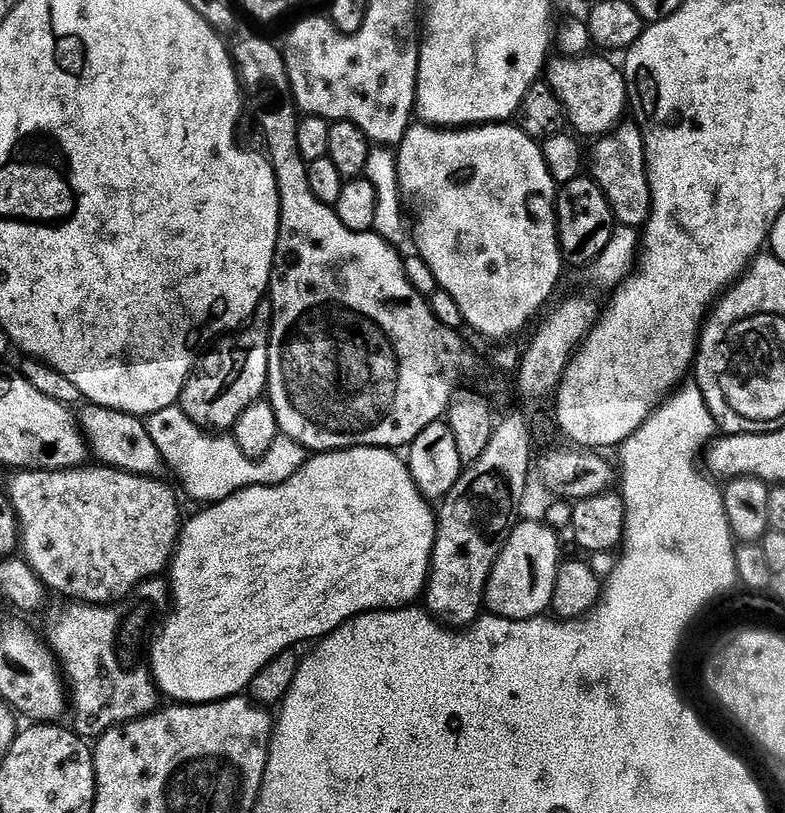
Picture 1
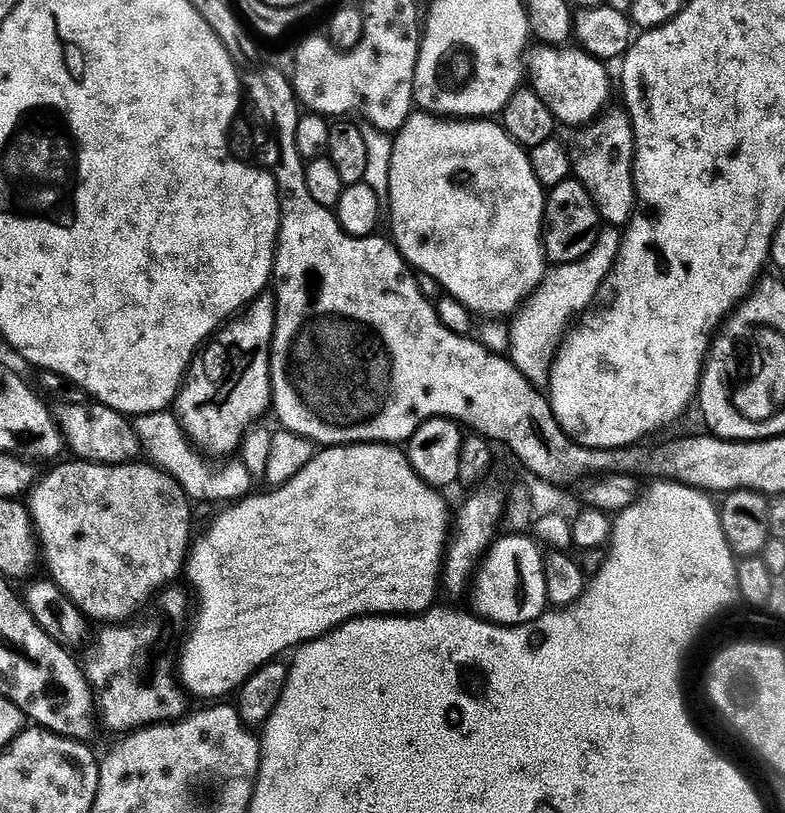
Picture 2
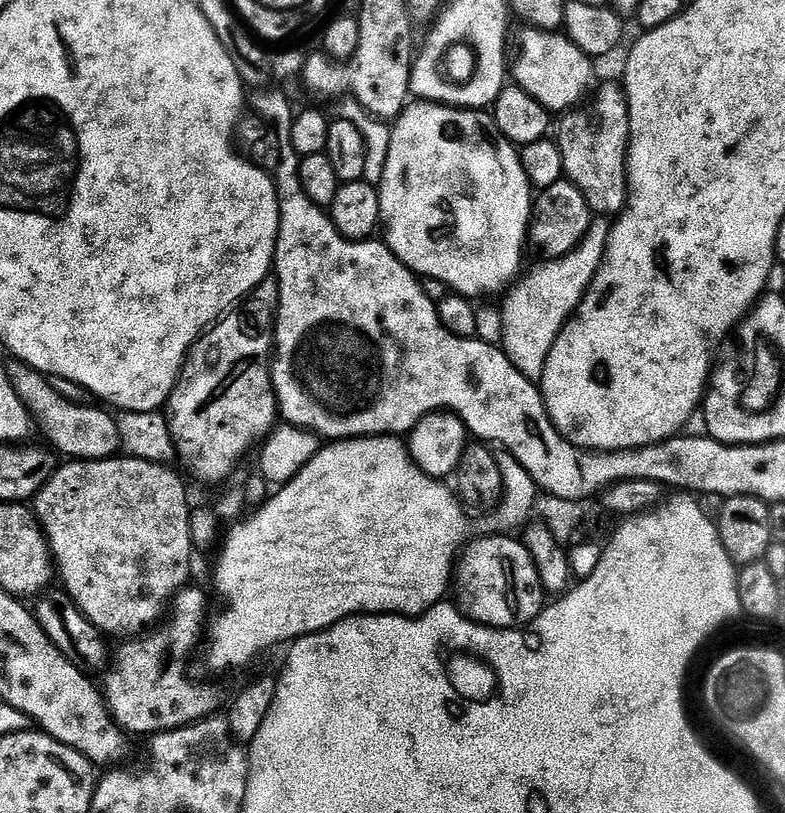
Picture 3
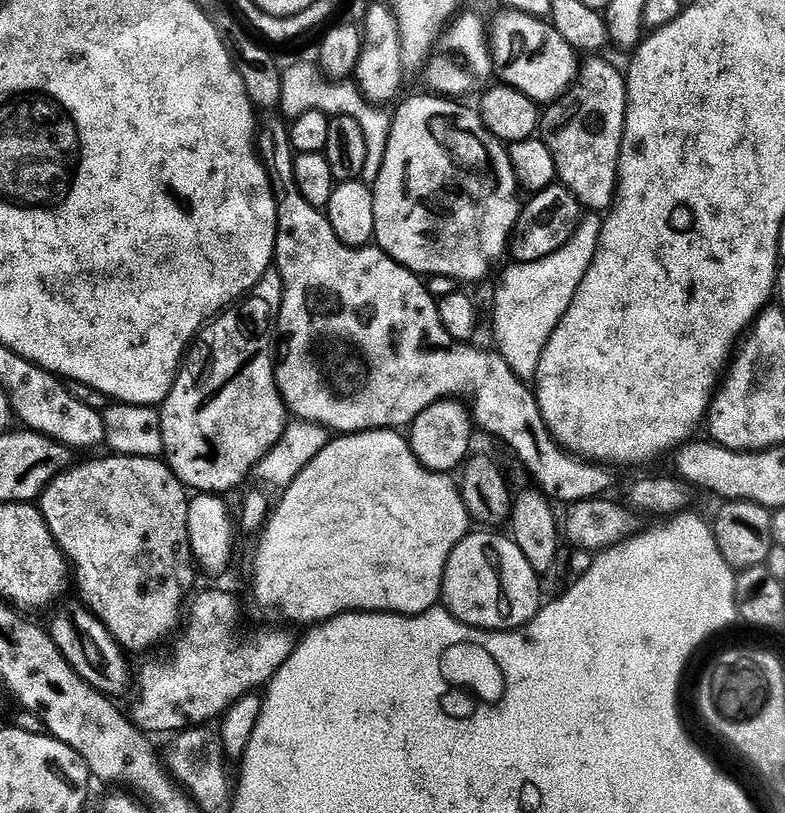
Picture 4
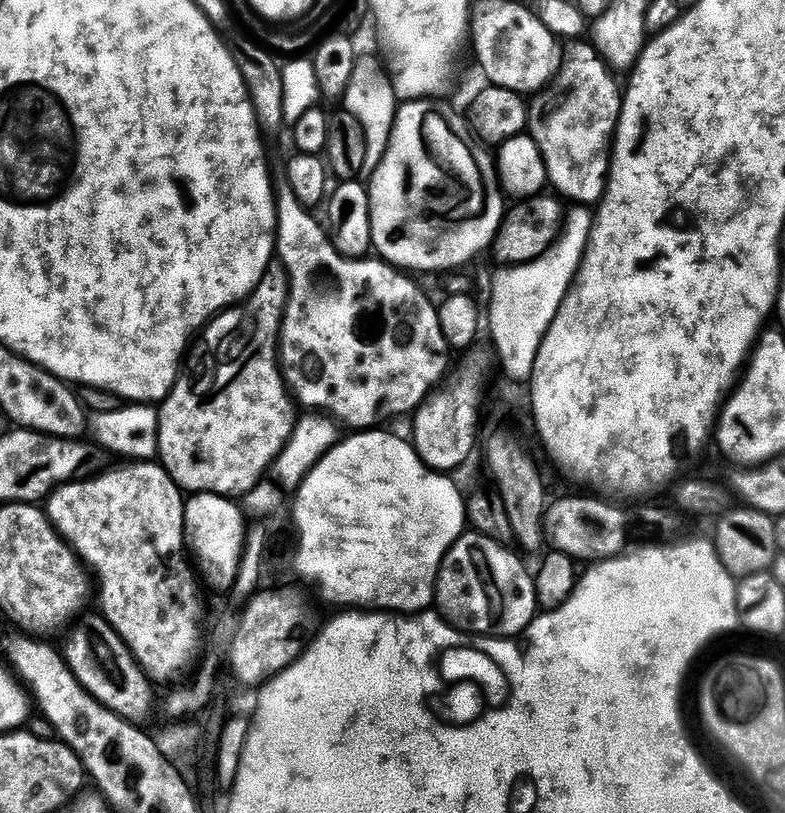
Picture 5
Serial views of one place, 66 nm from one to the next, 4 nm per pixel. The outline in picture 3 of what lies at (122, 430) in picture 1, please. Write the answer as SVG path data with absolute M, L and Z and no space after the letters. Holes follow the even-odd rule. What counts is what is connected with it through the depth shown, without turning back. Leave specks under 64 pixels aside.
M12 358L7 361L8 377L16 392L20 395L28 411L31 412L40 423L40 420L48 431L48 438L52 442L51 447L61 457L71 458L73 461L82 460L110 460L121 451L120 425L117 417L111 411L92 404L75 404L66 402L66 398L59 396L50 387L48 377L37 372L36 369L20 363ZM100 407L100 408L96 408ZM108 411L108 412L103 412Z

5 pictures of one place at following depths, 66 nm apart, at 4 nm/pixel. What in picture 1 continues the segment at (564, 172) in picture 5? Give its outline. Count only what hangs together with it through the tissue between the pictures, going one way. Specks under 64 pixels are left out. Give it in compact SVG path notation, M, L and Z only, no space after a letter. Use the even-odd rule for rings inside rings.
M621 122L612 129L611 132L599 137L595 141L596 144L592 148L592 157L587 157L586 164L592 167L590 171L591 179L602 190L602 194L606 194L606 198L612 207L612 214L616 217L621 225L632 227L634 229L643 229L648 222L648 216L652 212L652 195L650 194L650 182L648 181L648 172L644 168L646 166L646 158L644 157L644 139L640 133L640 127L634 122Z

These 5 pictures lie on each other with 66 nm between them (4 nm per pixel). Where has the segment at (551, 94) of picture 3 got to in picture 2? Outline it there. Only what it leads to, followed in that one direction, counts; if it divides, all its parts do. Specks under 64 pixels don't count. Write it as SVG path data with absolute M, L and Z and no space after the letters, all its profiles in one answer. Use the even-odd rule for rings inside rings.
M576 46L537 48L526 64L531 87L541 96L561 125L569 124L575 130L580 130L591 124L609 107L608 99L612 96L609 65Z

